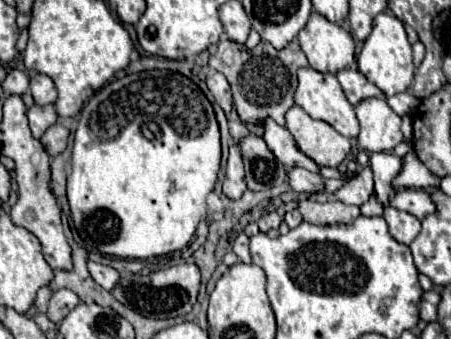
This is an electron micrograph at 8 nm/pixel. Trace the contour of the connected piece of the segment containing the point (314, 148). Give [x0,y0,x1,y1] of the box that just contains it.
[287,106,351,168]

